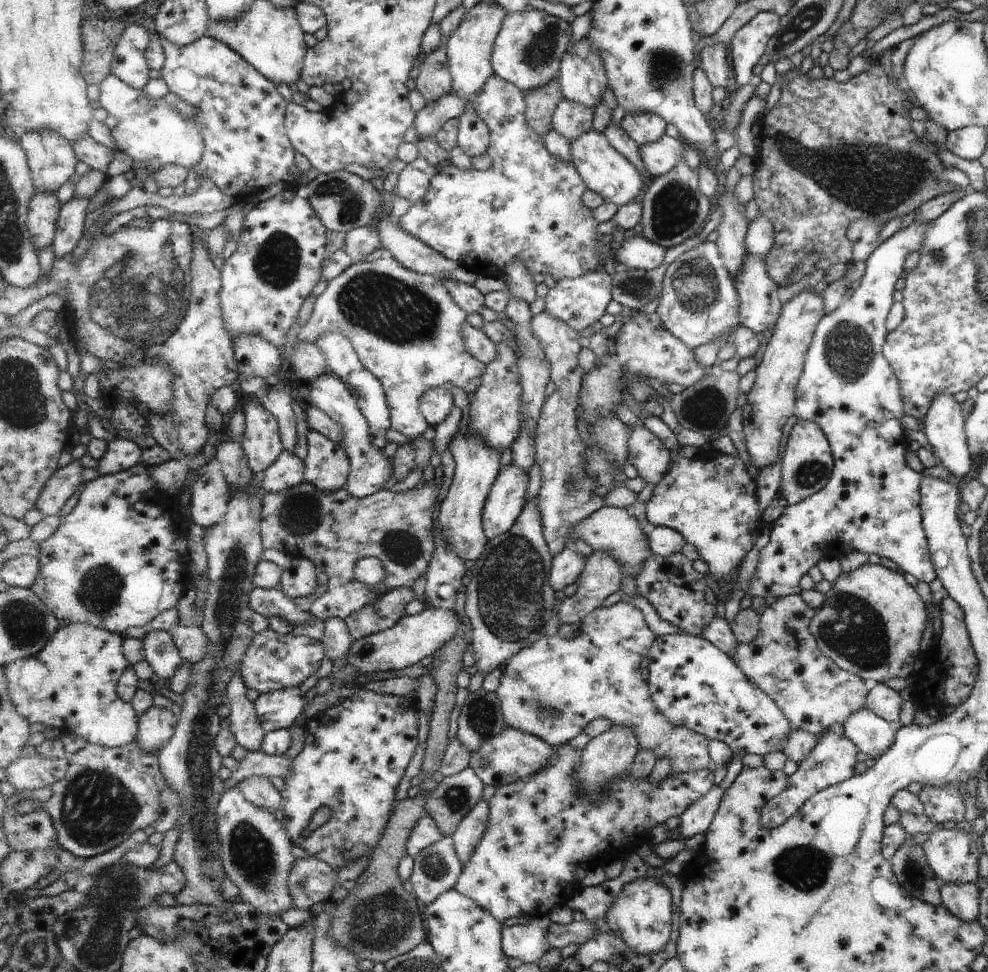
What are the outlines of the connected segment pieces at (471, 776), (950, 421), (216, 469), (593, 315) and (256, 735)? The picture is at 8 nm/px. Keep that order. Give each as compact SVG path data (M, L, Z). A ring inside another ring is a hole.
M469 766L459 774L443 777L427 800L427 810L443 837L451 837L459 823L483 801L482 778Z
M939 393L931 399L929 408L923 420L921 420L921 432L925 435L933 456L937 458L938 464L947 470L952 477L959 480L969 470L969 462L971 459L966 447L964 419L959 403L953 399L952 395Z
M212 457L209 464L208 472L193 485L190 504L191 520L204 529L222 522L231 494L221 463Z
M605 266L579 278L557 282L556 286L545 296L545 312L571 325L578 333L597 324L607 312L609 302L614 300L612 295L614 280L604 269Z
M240 672L229 680L227 694L230 700L229 728L237 742L246 750L261 750L266 735L262 722L256 713L255 702L249 702L247 688Z

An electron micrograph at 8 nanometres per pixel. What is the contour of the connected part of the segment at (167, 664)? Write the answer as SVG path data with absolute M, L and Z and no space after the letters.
M151 630L143 640L144 660L161 679L173 678L177 668L185 663L169 632Z

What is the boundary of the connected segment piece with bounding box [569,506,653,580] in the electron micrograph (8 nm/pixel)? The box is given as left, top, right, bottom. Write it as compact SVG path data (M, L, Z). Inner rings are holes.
M605 506L586 520L579 521L574 526L574 532L570 534L569 544L572 545L575 540L583 540L593 551L611 553L623 567L624 577L631 577L635 580L642 572L644 562L646 564L646 560L653 555L648 535L645 536L645 533L641 532L637 518L634 518L628 509Z

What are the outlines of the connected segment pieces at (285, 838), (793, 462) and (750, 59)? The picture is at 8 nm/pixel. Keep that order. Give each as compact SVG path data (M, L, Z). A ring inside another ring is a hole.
M239 787L222 794L216 817L226 876L238 887L241 902L256 906L270 917L293 908L288 882L296 861L291 852L294 842L281 820L275 818L273 811L249 802Z
M795 421L789 434L787 434L787 442L783 447L783 456L781 457L780 466L780 485L783 498L788 505L792 505L801 501L805 501L813 493L821 490L832 471L832 458L828 442L823 436L822 430L812 422Z
M767 11L760 12L748 25L738 29L730 44L730 55L735 79L741 86L748 85L758 73L759 58L765 44L779 28L780 18Z

